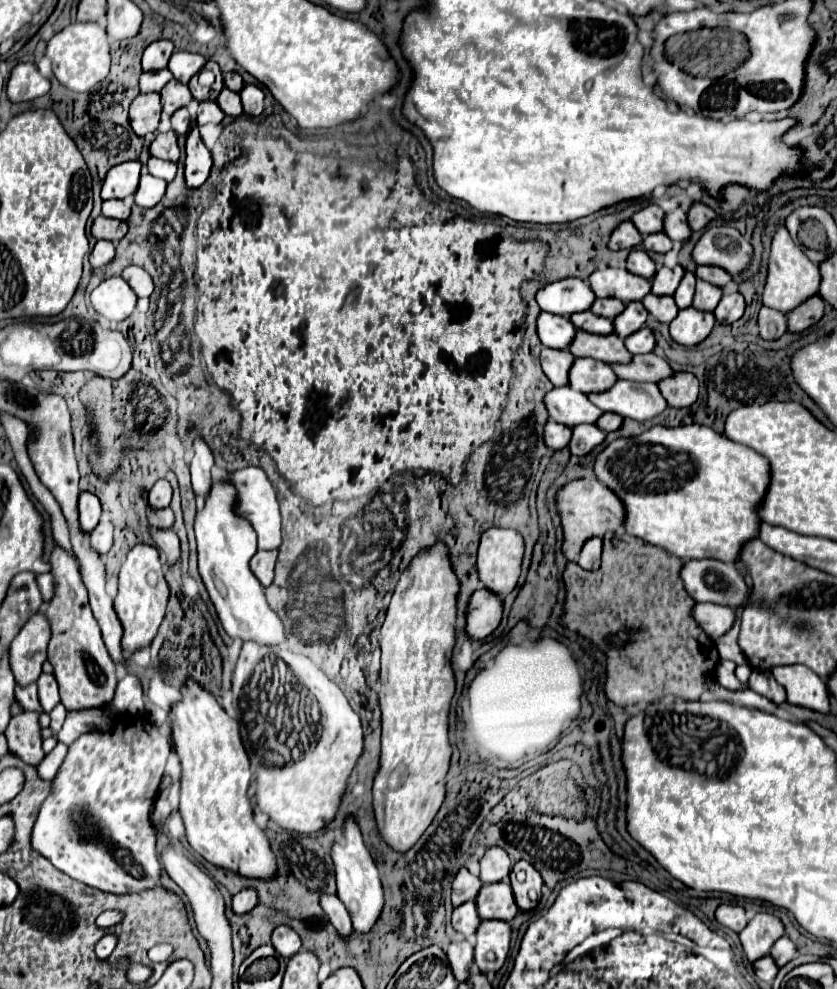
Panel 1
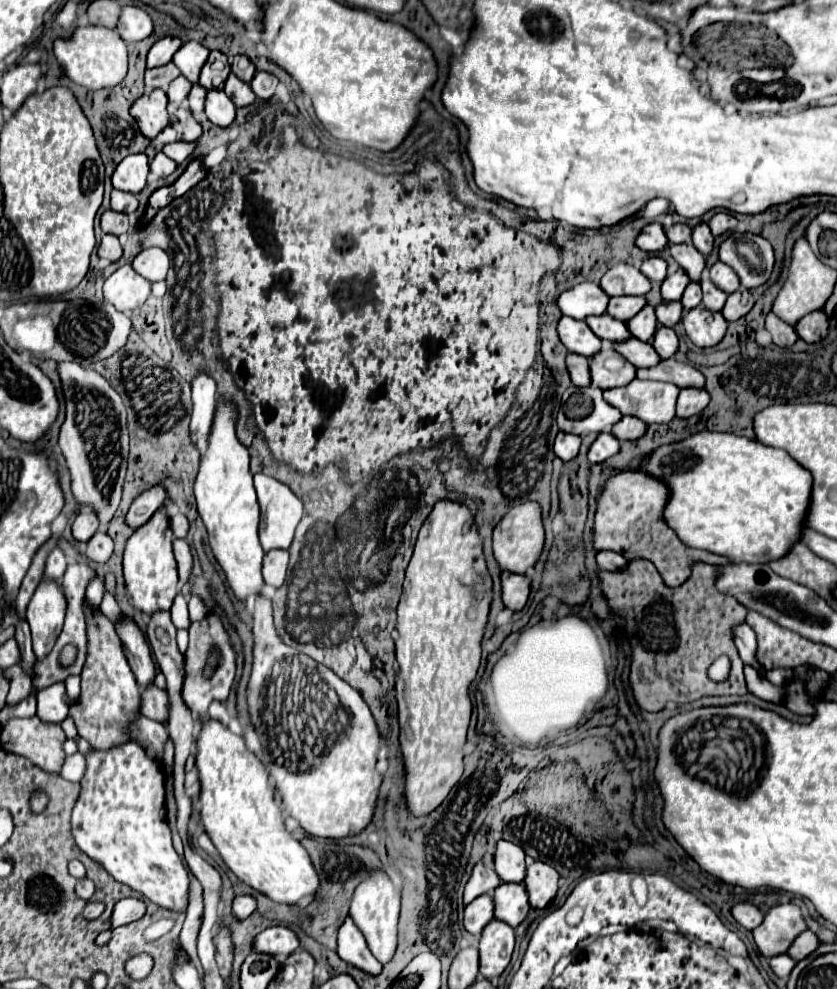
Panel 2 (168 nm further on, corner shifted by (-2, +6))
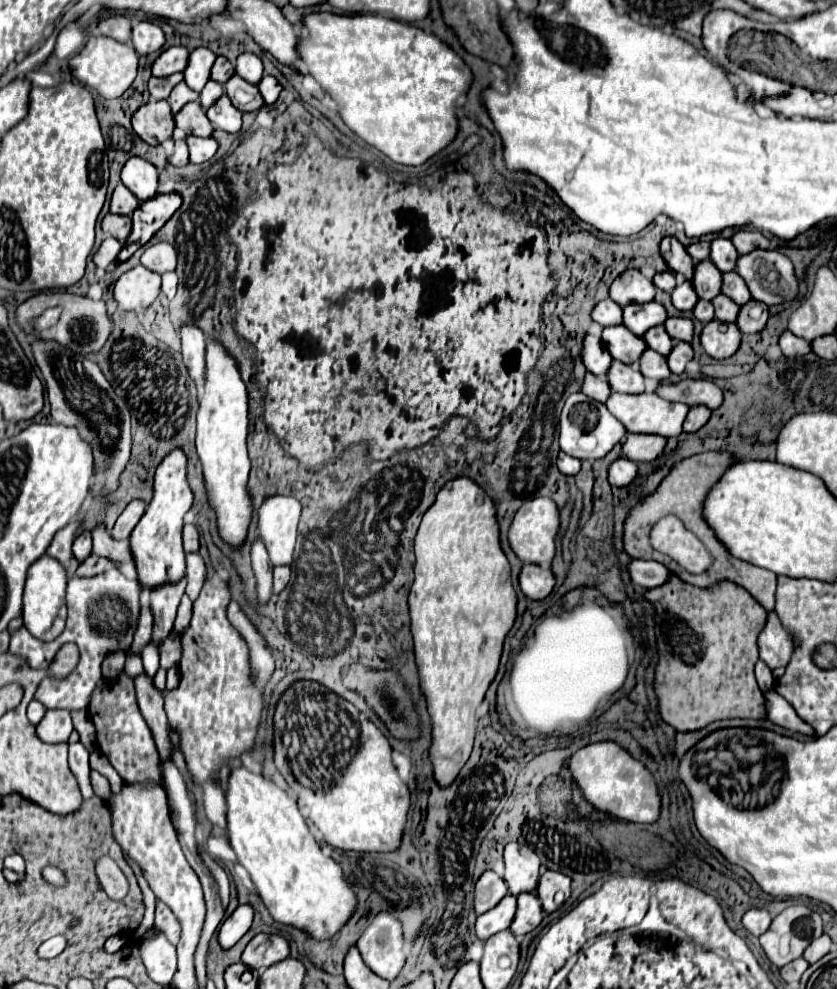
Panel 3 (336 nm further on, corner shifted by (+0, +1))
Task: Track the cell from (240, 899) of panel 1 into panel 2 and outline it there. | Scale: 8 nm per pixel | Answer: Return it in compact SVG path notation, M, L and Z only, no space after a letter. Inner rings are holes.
M236 896L232 914L236 920L246 920L256 910L256 900L252 896Z

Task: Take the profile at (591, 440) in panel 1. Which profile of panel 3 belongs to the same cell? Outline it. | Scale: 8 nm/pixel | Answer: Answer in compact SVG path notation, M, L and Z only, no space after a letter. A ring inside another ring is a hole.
M618 457L608 467L608 481L610 485L628 485L636 477L636 465L630 459Z

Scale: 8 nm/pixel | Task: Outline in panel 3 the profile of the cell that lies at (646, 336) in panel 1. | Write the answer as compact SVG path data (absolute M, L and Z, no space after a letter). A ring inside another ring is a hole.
M678 341L678 343L672 347L672 351L666 355L666 361L668 361L670 371L672 371L672 373L676 373L676 375L680 375L680 373L684 371L686 363L692 359L692 355L694 355L694 353L692 353L690 343Z

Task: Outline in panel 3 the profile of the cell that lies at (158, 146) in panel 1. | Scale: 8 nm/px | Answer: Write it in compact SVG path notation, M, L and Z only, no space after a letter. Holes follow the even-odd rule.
M198 101L188 103L186 107L182 107L176 117L176 127L180 127L182 131L186 131L188 135L196 135L196 137L210 137L212 135L212 123L206 117L206 111L200 107Z

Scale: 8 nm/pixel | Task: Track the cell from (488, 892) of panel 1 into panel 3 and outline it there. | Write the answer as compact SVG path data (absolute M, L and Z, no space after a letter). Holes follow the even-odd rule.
M520 893L516 899L516 919L512 919L510 931L522 937L542 921L542 907L536 893Z

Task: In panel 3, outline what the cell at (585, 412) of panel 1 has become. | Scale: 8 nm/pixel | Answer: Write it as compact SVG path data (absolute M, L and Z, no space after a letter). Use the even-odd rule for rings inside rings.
M582 393L570 395L560 417L560 449L578 459L600 459L626 435L626 427L606 409L606 405L588 399ZM580 403L588 403L580 407ZM586 419L586 421L578 421Z

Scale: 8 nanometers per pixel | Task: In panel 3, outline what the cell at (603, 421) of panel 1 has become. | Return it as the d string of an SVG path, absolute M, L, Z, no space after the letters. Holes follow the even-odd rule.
M626 433L626 441L622 443L622 455L632 461L652 461L664 449L666 439L660 435L632 435Z

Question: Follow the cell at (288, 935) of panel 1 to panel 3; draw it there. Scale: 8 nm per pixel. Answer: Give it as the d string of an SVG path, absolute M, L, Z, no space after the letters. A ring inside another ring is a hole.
M258 933L244 949L242 953L242 963L248 965L250 969L264 971L270 965L286 959L290 955L290 945L282 935L266 935Z

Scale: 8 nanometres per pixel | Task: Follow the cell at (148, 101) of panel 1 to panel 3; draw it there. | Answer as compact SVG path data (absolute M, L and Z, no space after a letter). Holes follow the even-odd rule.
M166 101L146 103L136 111L132 117L132 129L150 145L158 145L172 137L174 131L174 119L170 105Z

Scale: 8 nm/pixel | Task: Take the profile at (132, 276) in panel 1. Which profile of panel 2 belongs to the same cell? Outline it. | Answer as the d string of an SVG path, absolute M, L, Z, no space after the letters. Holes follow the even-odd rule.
M146 248L134 258L132 266L134 270L138 270L138 274L148 278L150 282L158 282L166 278L170 268L170 258L162 248Z

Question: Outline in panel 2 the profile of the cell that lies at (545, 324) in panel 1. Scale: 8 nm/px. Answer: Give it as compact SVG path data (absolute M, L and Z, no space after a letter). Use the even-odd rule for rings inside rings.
M564 316L562 322L558 322L558 336L570 352L582 354L586 358L592 358L602 348L602 340L590 330L586 322L568 316Z

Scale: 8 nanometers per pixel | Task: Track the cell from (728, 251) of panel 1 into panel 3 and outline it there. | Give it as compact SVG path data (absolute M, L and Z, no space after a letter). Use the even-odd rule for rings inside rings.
M754 249L746 255L738 255L736 273L746 281L746 287L752 299L762 301L766 305L776 305L786 299L794 299L798 295L798 281L794 279L794 267L790 259L776 249Z

